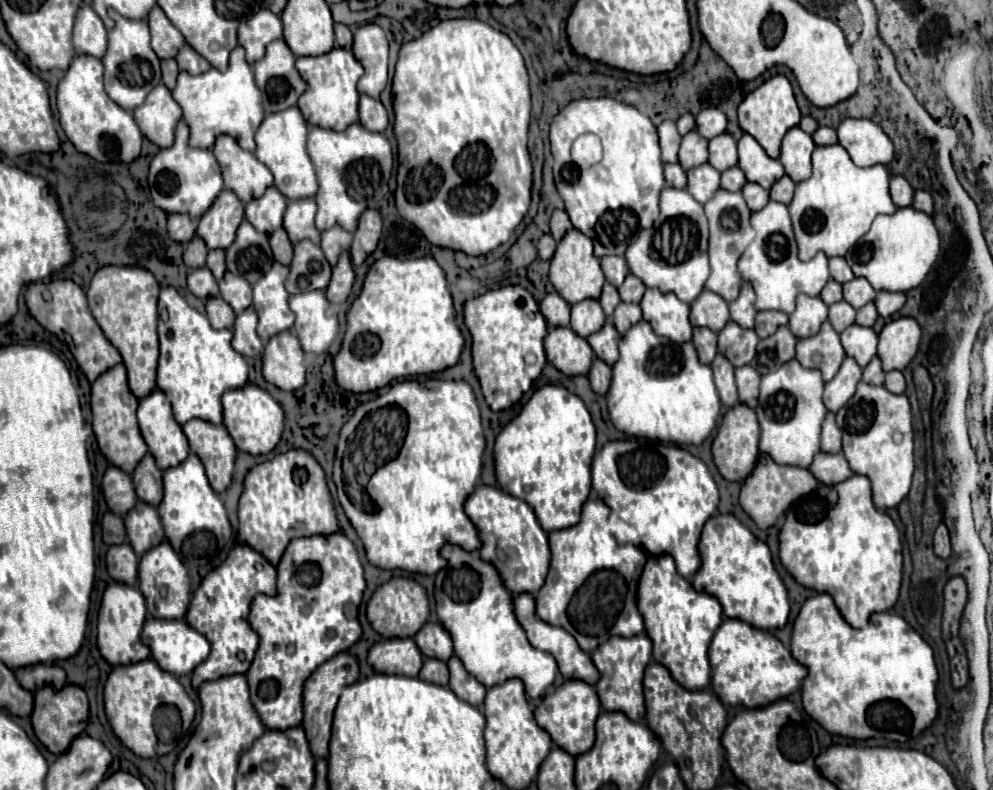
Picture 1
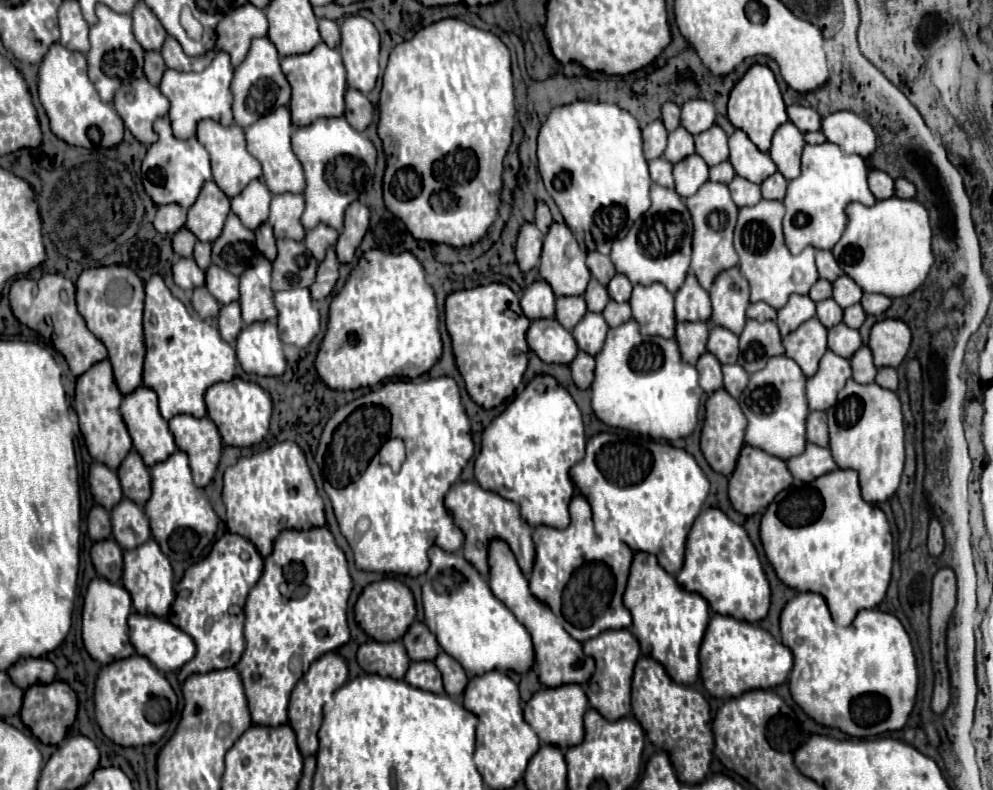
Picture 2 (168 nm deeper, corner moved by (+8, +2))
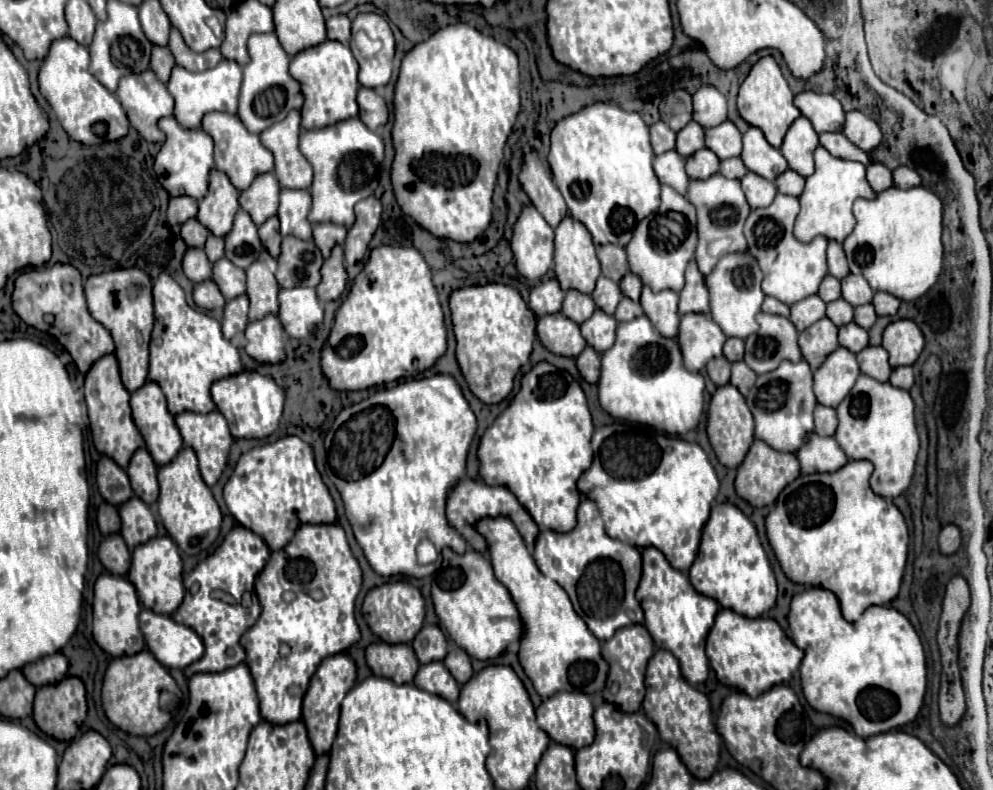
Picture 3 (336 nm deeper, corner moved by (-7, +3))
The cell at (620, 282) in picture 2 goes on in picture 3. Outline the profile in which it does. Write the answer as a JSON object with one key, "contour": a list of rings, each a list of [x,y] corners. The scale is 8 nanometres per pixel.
{"contour":[[[627,272],[627,276],[623,276],[623,280],[619,282],[619,288],[621,288],[621,292],[623,292],[627,298],[631,298],[631,300],[635,300],[635,302],[639,302],[641,288],[643,288],[643,284],[641,284],[639,276],[635,276],[633,272]]]}

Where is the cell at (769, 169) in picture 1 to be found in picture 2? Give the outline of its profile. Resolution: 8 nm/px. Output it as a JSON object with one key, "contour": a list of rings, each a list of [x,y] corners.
{"contour":[[[736,129],[736,133],[730,137],[730,163],[736,171],[736,175],[752,181],[762,183],[766,177],[776,173],[776,165],[770,159],[768,153],[762,153],[744,131]]]}

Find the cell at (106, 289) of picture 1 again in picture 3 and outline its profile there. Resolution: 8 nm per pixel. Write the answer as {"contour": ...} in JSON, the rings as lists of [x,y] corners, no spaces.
{"contour":[[[119,268],[89,276],[85,282],[85,298],[91,316],[103,324],[115,340],[115,356],[123,386],[135,392],[147,382],[149,338],[153,330],[153,296],[151,278],[139,268]]]}

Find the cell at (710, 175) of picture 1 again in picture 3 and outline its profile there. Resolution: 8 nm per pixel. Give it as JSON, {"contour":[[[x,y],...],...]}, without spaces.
{"contour":[[[701,148],[699,152],[695,152],[687,158],[685,168],[687,168],[689,178],[705,180],[719,172],[719,158],[709,148]]]}

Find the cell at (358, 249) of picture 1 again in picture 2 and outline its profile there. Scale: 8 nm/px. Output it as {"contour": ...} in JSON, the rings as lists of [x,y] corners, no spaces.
{"contour":[[[360,201],[348,205],[344,229],[336,241],[336,255],[340,263],[350,263],[354,259],[354,251],[368,231],[368,219],[370,219],[370,211],[366,205],[362,205]]]}

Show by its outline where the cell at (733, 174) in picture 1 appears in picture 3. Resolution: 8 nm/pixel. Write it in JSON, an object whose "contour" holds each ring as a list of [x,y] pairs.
{"contour":[[[727,158],[727,160],[721,160],[719,162],[719,172],[725,176],[725,178],[743,178],[747,174],[747,168],[743,164],[741,158]]]}

